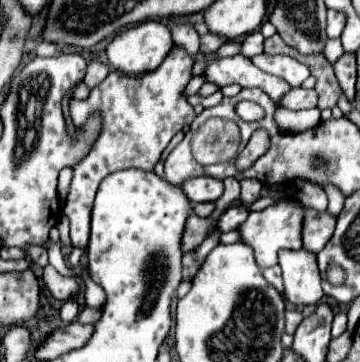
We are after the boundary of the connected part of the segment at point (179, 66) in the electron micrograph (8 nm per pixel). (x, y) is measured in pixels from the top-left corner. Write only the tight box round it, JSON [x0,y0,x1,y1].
[65,44,195,248]

